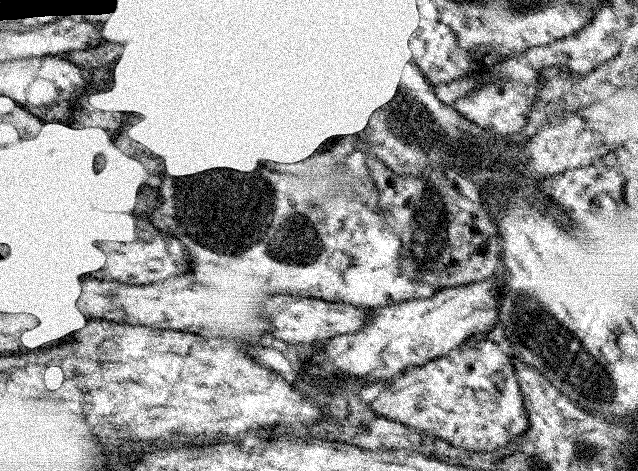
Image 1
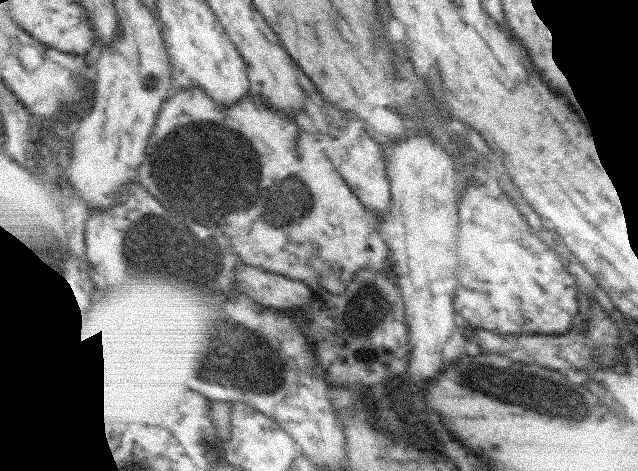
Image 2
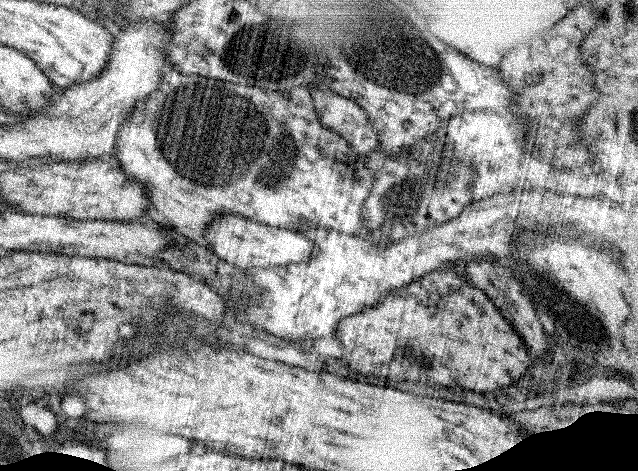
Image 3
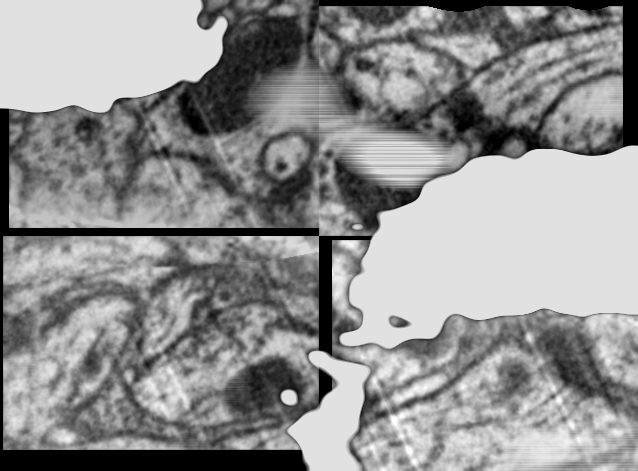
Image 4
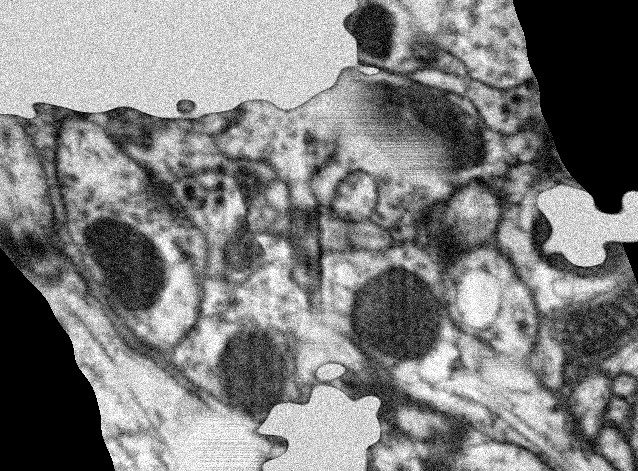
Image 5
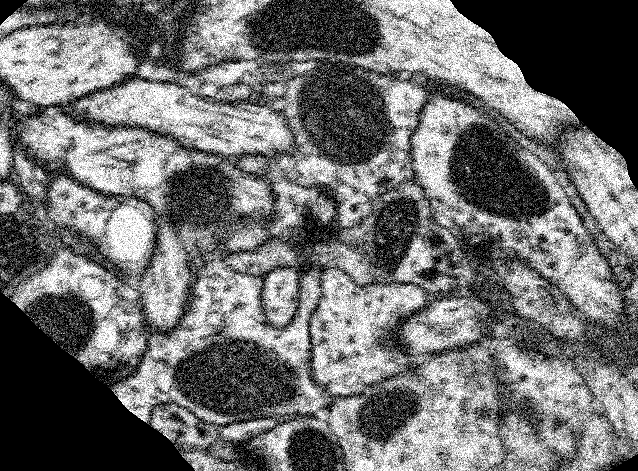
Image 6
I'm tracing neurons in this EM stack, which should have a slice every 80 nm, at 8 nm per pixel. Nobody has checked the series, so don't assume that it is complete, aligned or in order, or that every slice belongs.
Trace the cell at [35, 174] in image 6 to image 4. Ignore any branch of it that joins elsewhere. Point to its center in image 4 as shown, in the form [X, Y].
[474, 52]

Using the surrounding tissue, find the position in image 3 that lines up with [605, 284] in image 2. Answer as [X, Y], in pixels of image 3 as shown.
[497, 413]

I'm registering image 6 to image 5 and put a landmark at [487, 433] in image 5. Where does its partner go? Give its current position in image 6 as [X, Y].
[77, 113]

